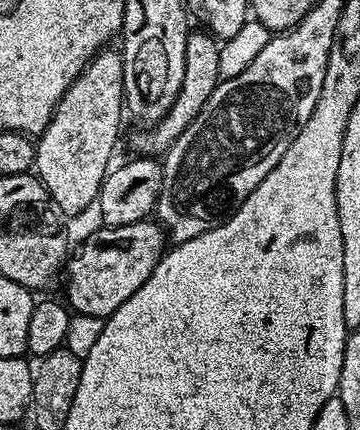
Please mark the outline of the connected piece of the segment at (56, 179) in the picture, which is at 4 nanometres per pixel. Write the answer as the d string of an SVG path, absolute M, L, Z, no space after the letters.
M107 47L102 52L92 57L86 68L82 70L81 75L76 77L68 87L68 91L62 94L58 104L49 121L45 122L44 128L36 141L36 152L34 155L34 164L36 172L46 184L46 192L51 202L55 201L66 213L82 213L86 208L93 206L98 200L98 192L102 190L102 180L106 178L108 170L111 168L110 156L114 153L114 148L118 145L118 128L122 125L122 113L124 117L124 98L122 95L122 54L117 48Z

